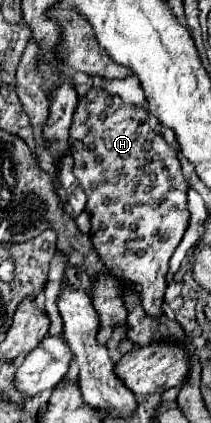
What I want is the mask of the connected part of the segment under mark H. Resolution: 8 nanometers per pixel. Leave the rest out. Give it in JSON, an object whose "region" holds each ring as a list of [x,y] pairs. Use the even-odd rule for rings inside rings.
{"region":[[[95,86],[79,100],[75,108],[73,124],[69,130],[69,146],[75,160],[73,174],[87,194],[85,212],[91,218],[93,248],[99,252],[99,258],[109,270],[121,274],[127,282],[141,288],[141,302],[149,316],[163,316],[159,306],[165,294],[167,264],[189,224],[189,186],[183,178],[175,150],[163,140],[161,134],[149,126],[149,114],[143,108],[125,104],[119,96]]]}

